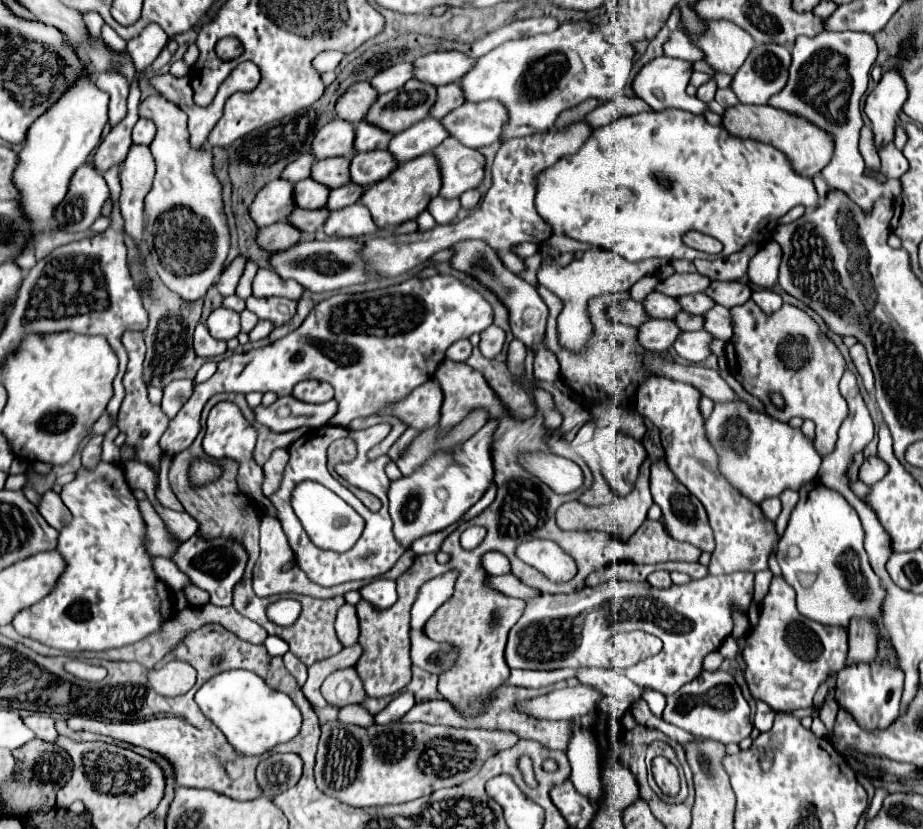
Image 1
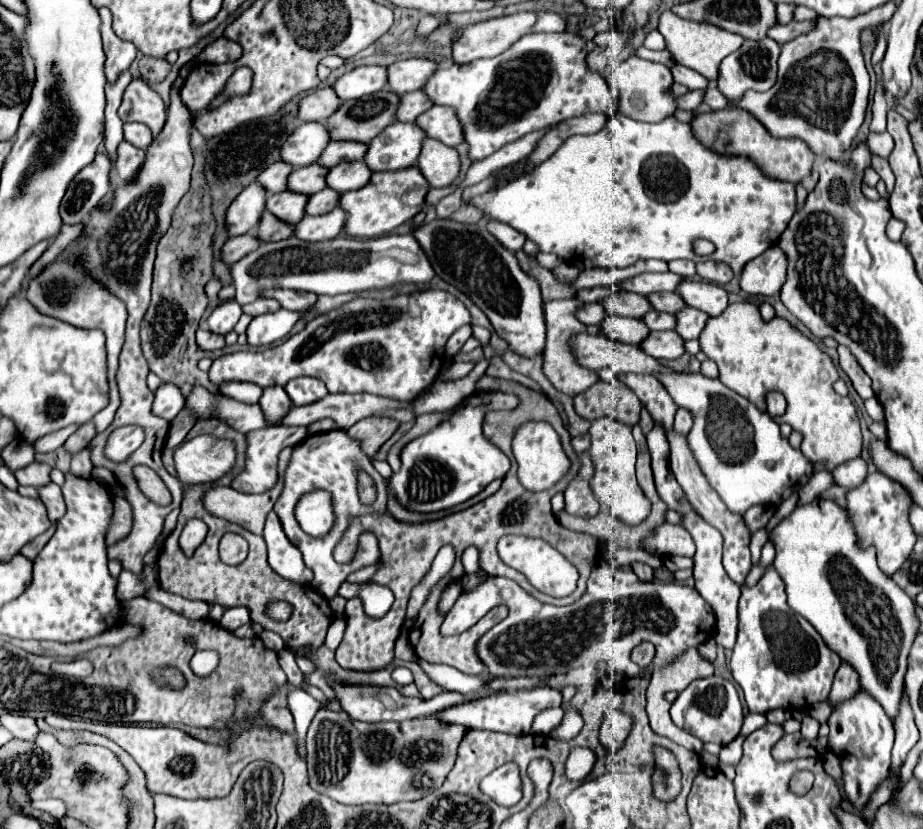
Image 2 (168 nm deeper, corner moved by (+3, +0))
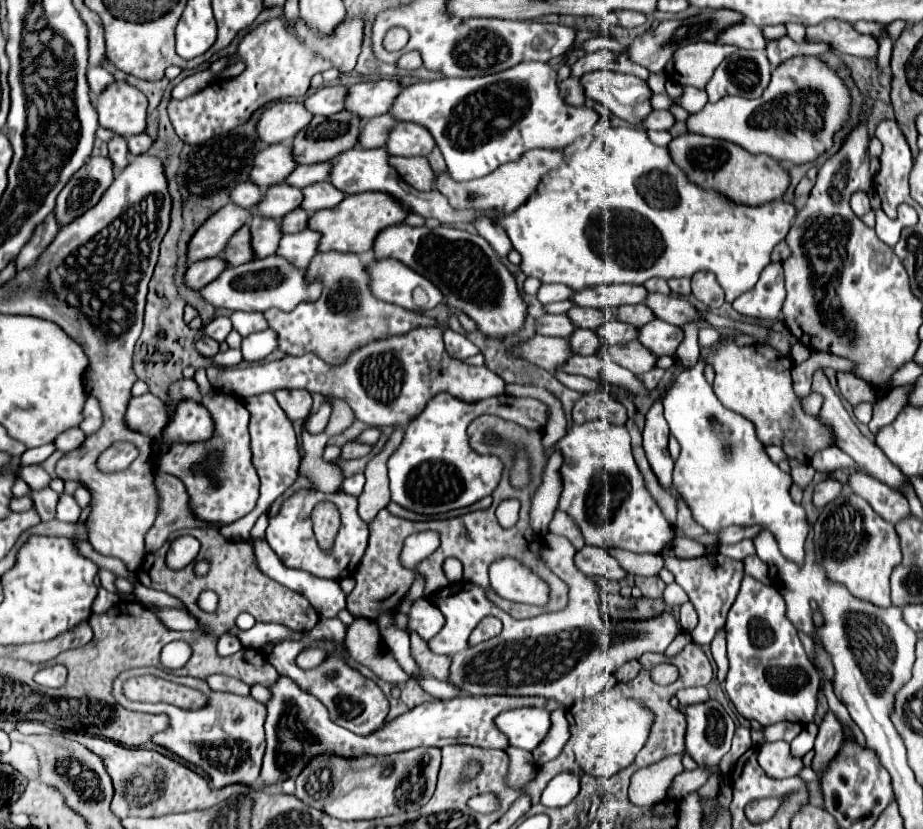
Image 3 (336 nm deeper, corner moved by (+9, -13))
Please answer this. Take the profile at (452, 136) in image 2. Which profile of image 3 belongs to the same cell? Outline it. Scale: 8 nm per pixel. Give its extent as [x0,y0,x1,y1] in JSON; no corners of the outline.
[384,123,434,157]

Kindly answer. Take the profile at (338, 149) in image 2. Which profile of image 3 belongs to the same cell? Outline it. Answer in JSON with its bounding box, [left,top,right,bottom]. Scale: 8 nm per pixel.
[284,163,326,189]

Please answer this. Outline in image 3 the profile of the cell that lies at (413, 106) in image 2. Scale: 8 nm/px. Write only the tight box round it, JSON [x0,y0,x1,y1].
[358,115,398,149]

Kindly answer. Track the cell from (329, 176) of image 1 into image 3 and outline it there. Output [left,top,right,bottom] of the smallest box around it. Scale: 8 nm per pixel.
[252,183,302,221]

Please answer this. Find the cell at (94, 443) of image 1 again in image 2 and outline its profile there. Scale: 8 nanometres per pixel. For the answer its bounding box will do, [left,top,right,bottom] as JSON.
[64,422,96,454]

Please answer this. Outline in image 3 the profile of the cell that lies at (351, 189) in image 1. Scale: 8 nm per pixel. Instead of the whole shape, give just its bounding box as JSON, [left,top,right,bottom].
[280,209,310,233]

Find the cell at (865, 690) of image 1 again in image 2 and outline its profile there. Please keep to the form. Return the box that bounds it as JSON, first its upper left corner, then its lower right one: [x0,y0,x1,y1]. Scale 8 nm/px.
[828,688,894,808]

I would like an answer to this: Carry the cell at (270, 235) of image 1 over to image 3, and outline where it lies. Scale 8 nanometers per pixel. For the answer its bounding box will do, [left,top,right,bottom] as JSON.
[184,257,226,291]

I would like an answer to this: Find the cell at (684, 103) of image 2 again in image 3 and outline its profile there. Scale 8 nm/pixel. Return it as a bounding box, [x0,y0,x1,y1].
[642,111,674,131]

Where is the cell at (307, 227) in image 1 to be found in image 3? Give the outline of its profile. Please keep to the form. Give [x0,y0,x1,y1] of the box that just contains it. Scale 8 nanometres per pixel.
[222,225,252,267]

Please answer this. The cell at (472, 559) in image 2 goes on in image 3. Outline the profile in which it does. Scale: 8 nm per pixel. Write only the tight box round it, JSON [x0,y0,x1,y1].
[444,559,462,581]

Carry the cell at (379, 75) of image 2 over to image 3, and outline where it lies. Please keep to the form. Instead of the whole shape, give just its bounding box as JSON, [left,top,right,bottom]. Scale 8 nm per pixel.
[302,85,346,115]

